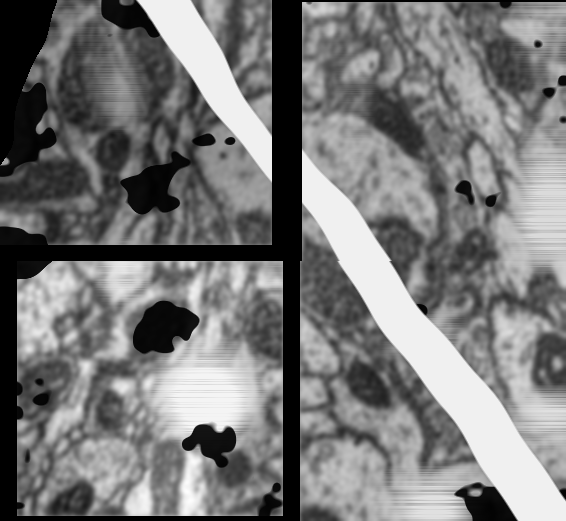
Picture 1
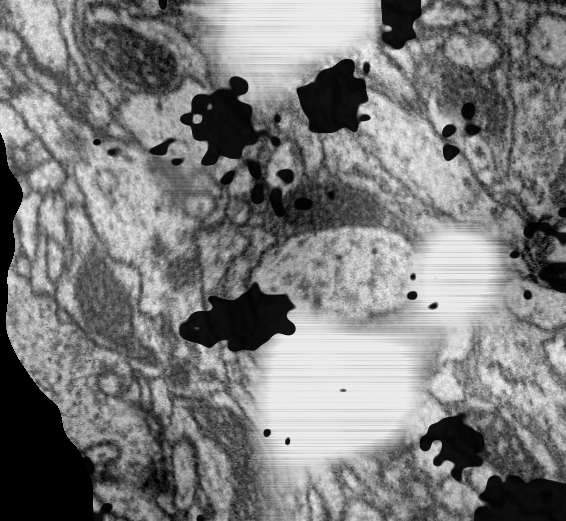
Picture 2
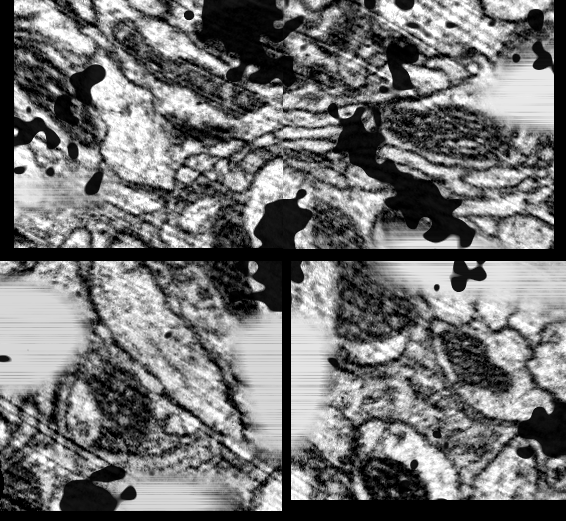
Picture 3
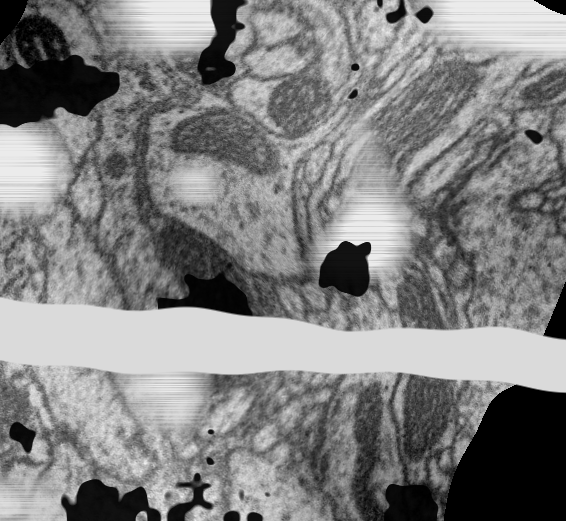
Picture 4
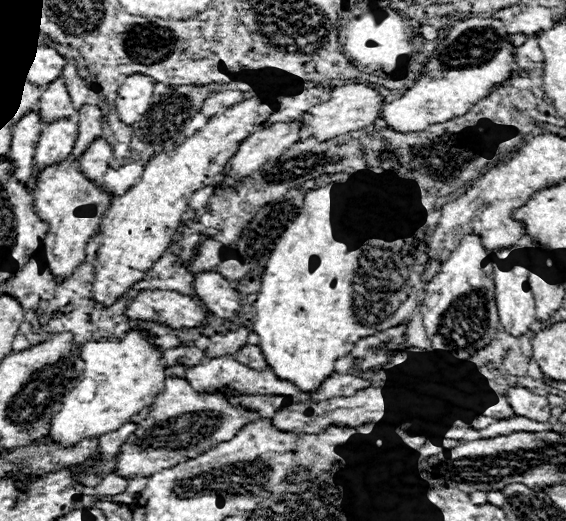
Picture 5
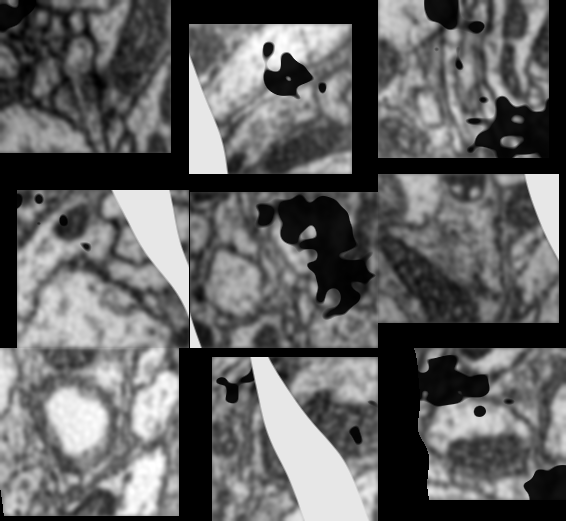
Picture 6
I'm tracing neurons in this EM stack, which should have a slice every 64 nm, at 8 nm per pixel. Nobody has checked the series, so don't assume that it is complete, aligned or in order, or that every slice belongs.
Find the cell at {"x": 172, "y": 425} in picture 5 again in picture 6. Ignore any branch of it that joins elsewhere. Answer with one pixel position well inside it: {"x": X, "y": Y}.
{"x": 131, "y": 37}

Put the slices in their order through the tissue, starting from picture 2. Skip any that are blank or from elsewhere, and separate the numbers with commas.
2, 4, 3, 1, 6, 5

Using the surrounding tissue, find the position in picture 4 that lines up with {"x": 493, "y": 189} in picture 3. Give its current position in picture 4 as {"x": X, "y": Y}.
{"x": 410, "y": 63}

